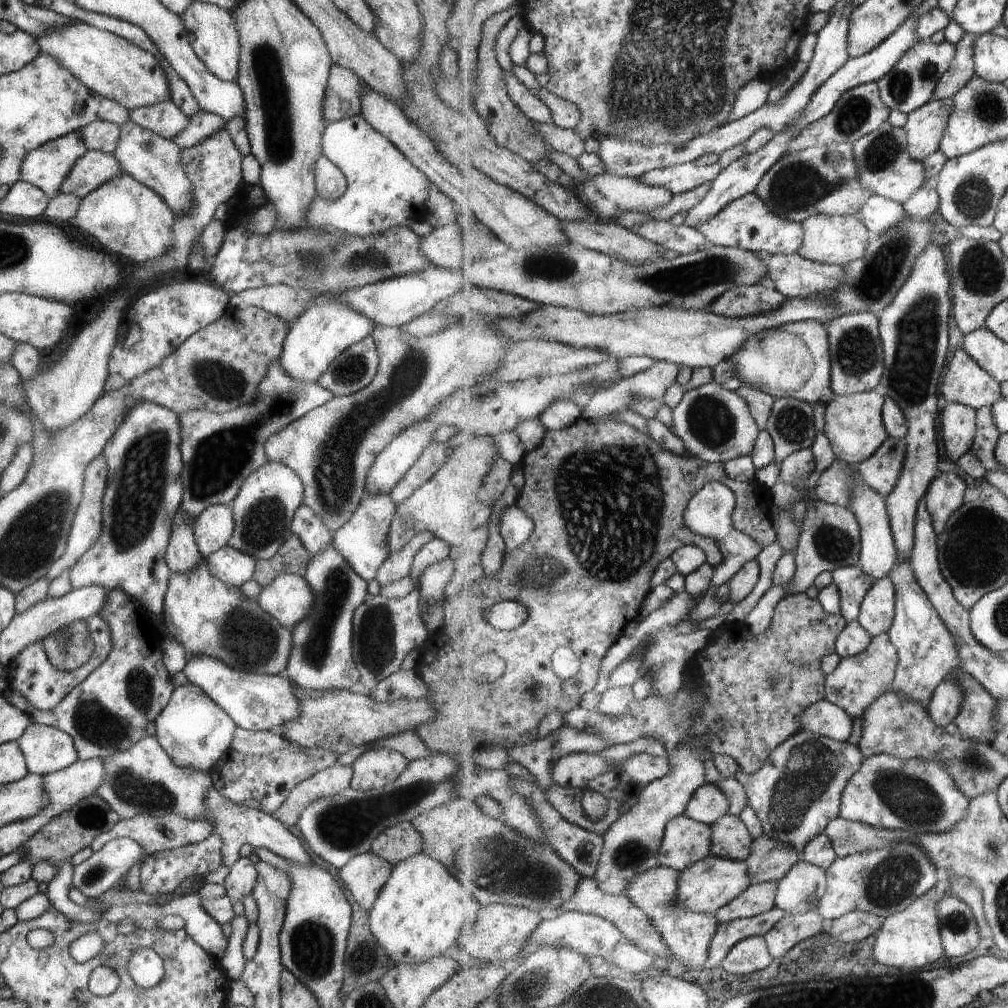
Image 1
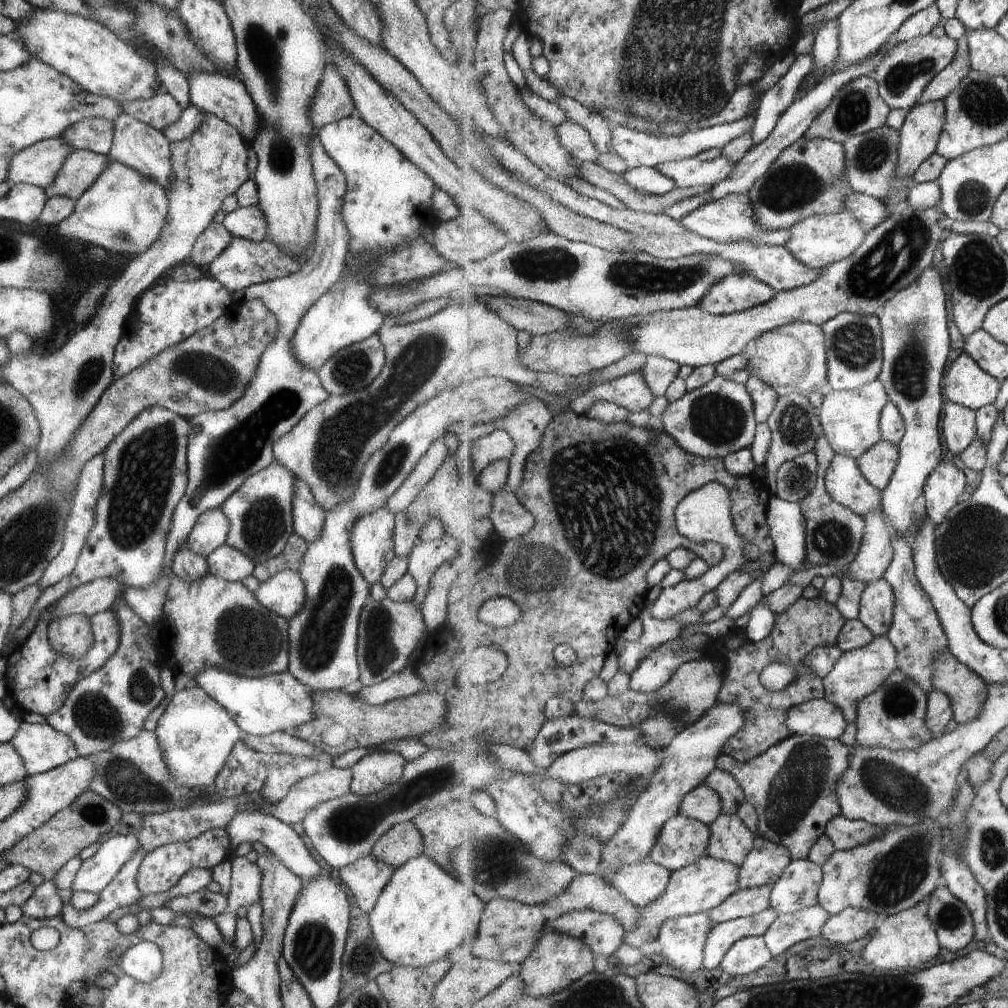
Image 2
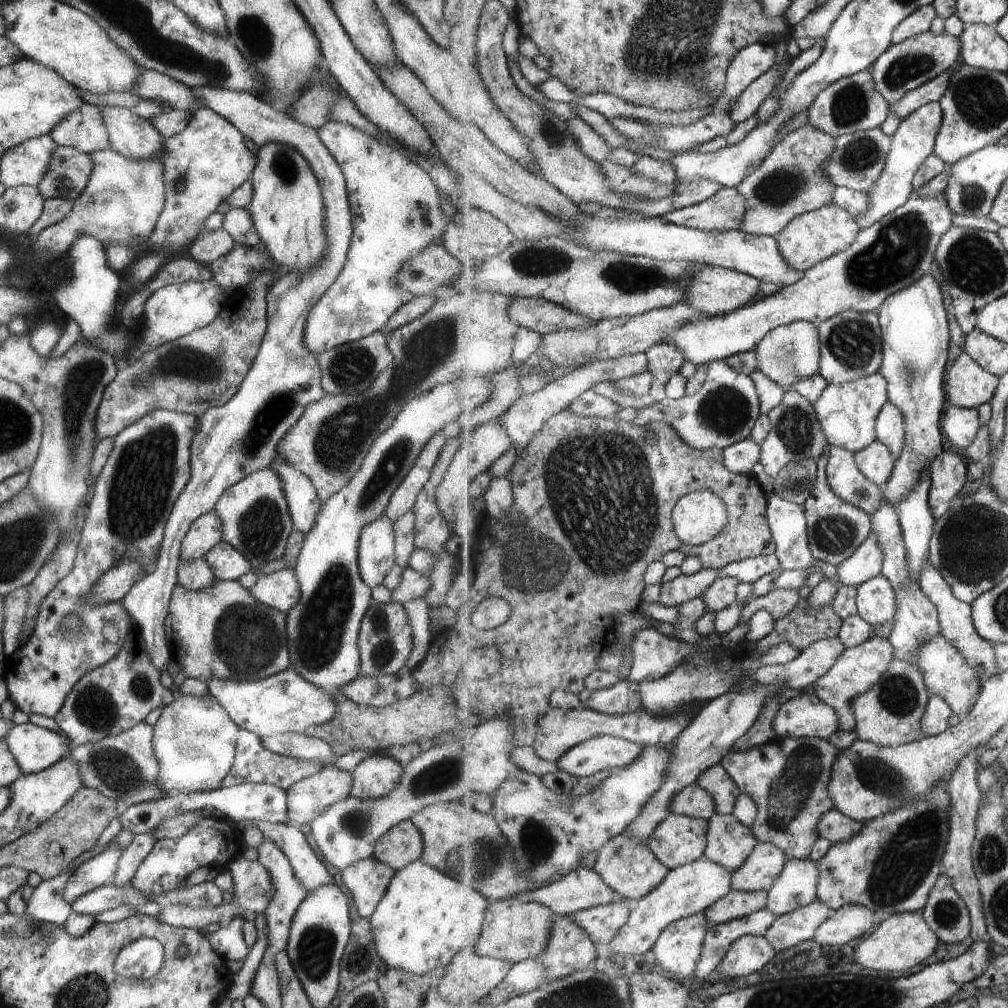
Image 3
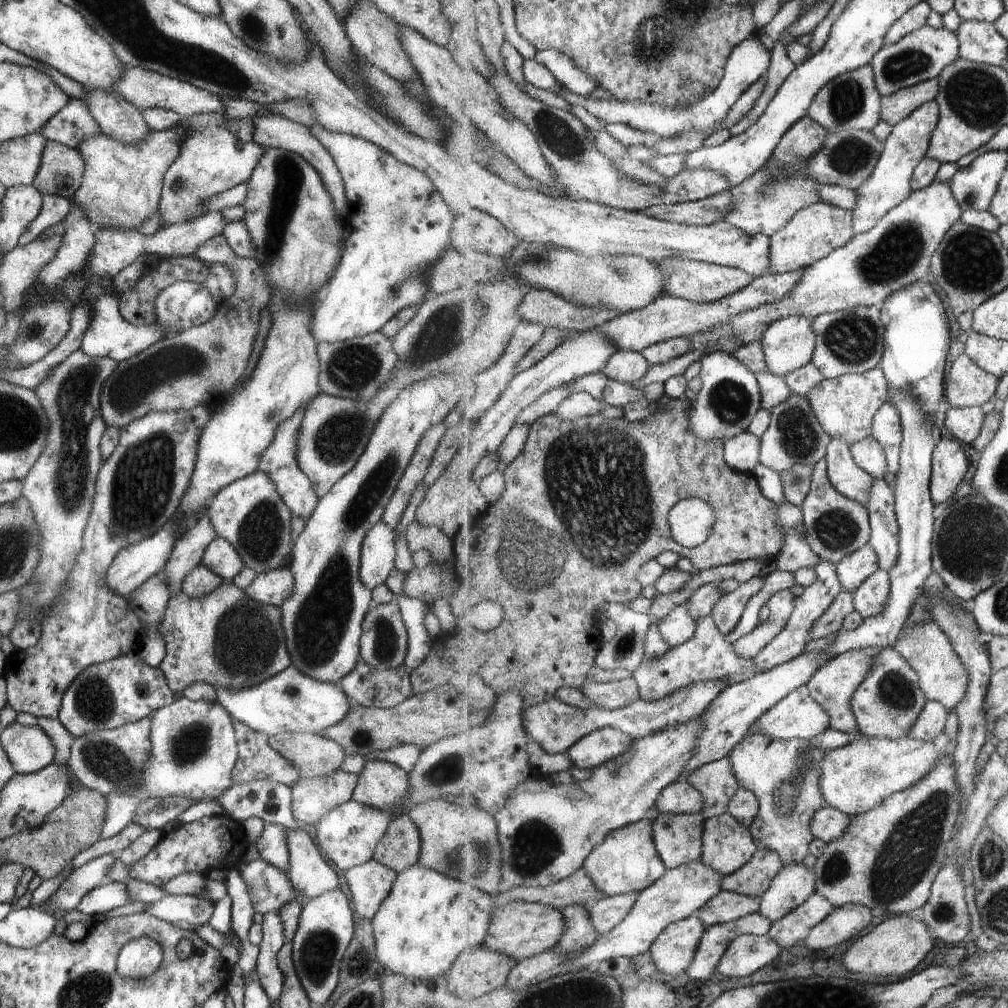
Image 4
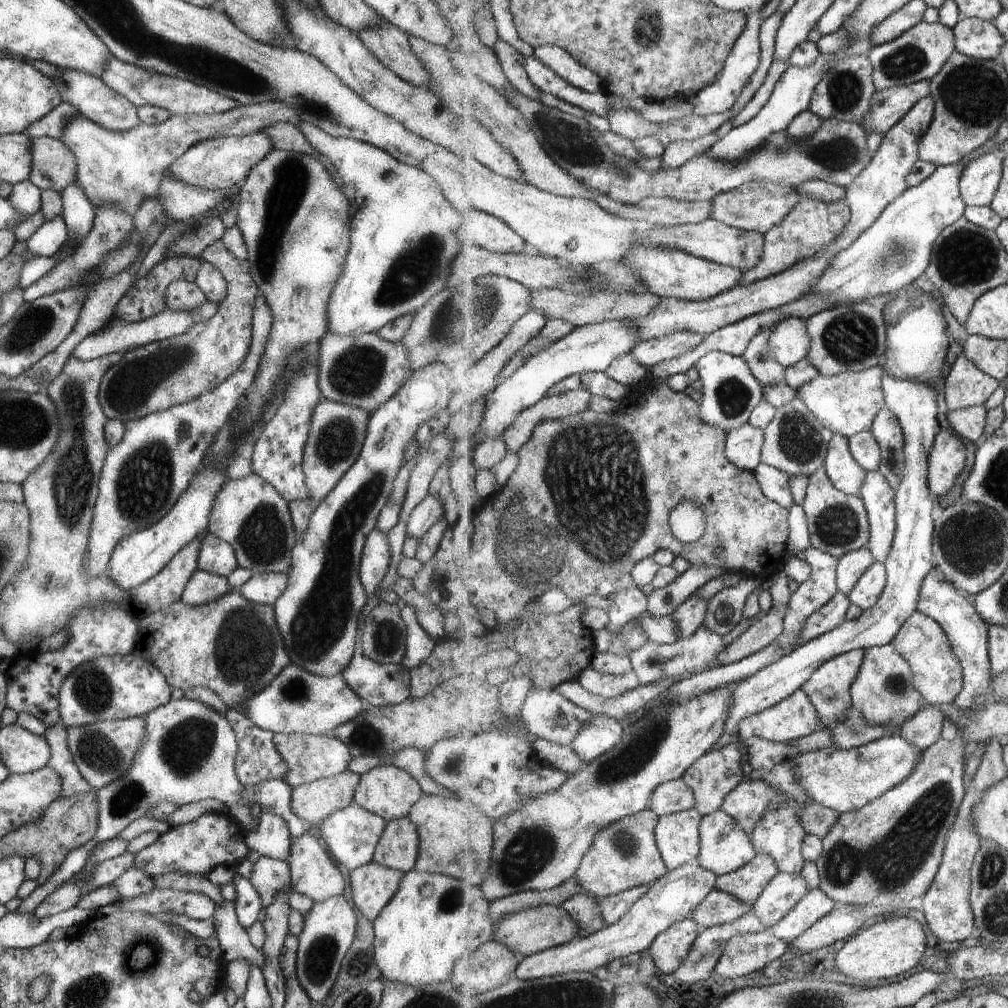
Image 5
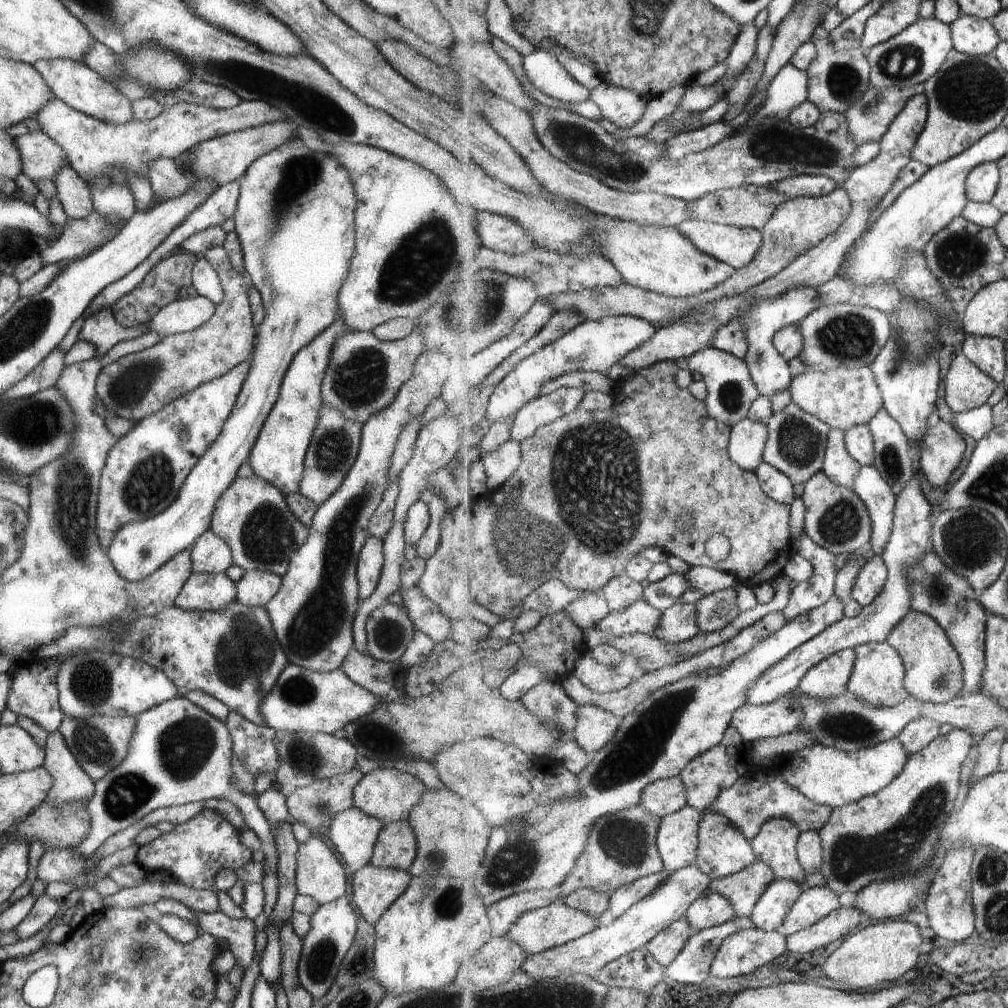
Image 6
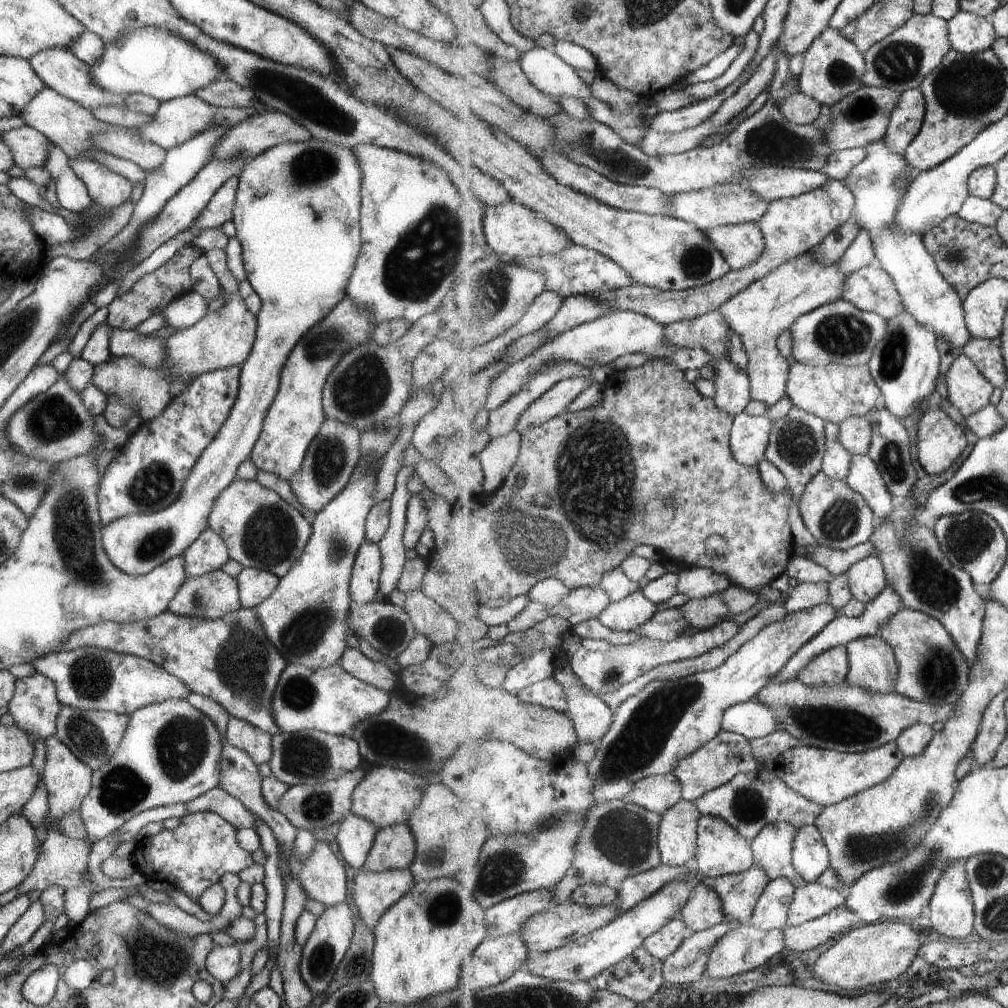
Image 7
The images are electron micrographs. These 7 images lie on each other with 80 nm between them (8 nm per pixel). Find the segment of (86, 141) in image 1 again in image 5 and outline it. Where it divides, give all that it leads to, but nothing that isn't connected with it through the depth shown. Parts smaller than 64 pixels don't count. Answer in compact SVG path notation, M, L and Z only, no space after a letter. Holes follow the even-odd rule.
M61 102L56 108L41 116L39 120L33 120L25 130L21 130L19 134L27 136L27 138L36 138L39 136L59 139L61 130L63 130L63 122L67 122L71 116L80 116L75 106L71 106L69 102Z

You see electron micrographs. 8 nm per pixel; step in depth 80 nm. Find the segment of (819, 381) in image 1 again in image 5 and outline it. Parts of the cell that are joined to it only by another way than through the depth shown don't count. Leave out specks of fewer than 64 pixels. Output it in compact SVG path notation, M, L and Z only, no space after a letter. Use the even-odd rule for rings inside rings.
M798 317L784 319L773 328L773 334L769 338L769 348L777 358L777 362L789 368L799 364L803 358L808 359L811 336L803 319Z

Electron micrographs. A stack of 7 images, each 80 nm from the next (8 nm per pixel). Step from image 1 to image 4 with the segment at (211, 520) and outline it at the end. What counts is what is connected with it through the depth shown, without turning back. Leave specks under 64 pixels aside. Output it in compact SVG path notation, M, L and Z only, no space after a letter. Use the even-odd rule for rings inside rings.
M205 513L197 520L197 524L189 526L185 534L181 534L177 544L173 546L167 564L164 564L163 584L167 586L168 598L182 591L181 584L185 576L200 564L203 550L213 538L216 538L213 526L209 524Z

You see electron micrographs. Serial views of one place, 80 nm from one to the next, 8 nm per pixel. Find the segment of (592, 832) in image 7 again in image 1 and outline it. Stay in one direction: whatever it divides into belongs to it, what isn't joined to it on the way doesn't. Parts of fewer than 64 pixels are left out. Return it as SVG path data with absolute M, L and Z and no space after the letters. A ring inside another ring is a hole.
M657 866L653 870L637 874L629 882L627 897L653 922L657 931L663 936L665 944L671 948L675 959L695 970L695 968L706 966L709 948L721 923L717 920L715 913L677 911L673 908L677 900L679 878L681 873L677 870Z

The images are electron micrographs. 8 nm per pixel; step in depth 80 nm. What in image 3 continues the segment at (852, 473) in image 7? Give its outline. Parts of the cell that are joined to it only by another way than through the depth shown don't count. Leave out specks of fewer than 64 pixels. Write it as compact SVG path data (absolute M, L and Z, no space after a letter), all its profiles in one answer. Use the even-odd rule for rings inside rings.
M884 497L881 510L871 514L871 516L872 530L875 530L879 546L883 548L882 574L893 584L896 593L897 624L895 624L895 630L889 637L889 641L897 658L901 658L903 661L907 660L909 664L913 664L915 668L919 669L919 662L917 662L919 648L923 644L931 642L935 636L942 634L937 606L921 590L921 586L915 582L915 578L909 572L909 558L907 558L907 548L905 548L904 530L901 528L896 505L889 504L887 498Z

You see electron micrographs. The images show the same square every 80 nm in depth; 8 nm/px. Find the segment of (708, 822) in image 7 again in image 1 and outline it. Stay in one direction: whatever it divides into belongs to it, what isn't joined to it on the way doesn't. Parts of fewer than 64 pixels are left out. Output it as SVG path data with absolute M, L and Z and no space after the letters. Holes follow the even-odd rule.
M725 814L711 828L711 855L741 862L746 862L752 856L754 839L740 816Z

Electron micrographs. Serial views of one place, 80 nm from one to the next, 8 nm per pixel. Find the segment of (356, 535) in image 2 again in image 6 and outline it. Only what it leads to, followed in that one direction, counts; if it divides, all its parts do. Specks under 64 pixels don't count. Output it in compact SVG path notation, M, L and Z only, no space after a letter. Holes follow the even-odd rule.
M368 536L359 550L355 566L357 582L357 600L367 598L378 584L381 568L383 567L383 552L381 540Z

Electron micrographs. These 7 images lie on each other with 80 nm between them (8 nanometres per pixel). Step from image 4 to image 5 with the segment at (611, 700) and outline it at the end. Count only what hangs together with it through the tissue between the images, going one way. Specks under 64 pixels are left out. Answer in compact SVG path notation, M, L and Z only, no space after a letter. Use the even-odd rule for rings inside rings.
M590 665L585 670L581 670L578 680L586 690L602 698L617 698L617 696L623 696L625 692L631 692L640 686L639 676L634 669L623 676L614 676L603 674Z

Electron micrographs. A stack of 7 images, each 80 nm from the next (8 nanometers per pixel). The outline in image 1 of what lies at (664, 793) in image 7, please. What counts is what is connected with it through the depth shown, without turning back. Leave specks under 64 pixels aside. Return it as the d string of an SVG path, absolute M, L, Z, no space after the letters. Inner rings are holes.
M708 783L695 792L687 804L687 810L685 810L687 817L700 821L709 827L728 813L727 796L717 786Z

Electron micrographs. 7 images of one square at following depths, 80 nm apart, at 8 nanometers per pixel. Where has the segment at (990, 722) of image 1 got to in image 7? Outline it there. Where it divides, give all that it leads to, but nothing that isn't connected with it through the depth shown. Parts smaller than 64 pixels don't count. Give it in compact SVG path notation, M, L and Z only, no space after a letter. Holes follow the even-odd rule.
M903 606L887 624L881 626L879 636L892 646L899 662L897 693L931 706L955 704L965 695L969 684L969 660L939 620Z

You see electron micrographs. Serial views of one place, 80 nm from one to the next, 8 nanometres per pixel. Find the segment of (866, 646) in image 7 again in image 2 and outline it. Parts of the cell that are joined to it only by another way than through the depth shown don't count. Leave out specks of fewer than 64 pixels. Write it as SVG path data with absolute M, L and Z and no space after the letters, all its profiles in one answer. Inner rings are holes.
M899 668L877 692L861 700L857 714L856 740L862 746L889 748L899 752L921 748L936 738L928 728L928 693Z

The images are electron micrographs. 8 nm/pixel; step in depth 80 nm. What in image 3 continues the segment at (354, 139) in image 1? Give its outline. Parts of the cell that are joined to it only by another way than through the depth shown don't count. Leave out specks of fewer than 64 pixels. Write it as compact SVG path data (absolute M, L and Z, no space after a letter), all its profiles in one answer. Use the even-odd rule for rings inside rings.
M328 122L319 126L315 133L343 174L352 225L345 262L337 278L309 310L309 316L305 320L303 346L317 357L323 350L359 340L373 331L380 330L389 316L410 297L403 294L395 282L397 270L401 268L401 264L405 264L405 260L413 258L427 244L433 244L435 239L441 238L449 216L443 212L439 192L429 176L415 162L407 160L405 156L401 156L401 152L393 150L385 142L371 138L369 134L349 124L339 122Z

